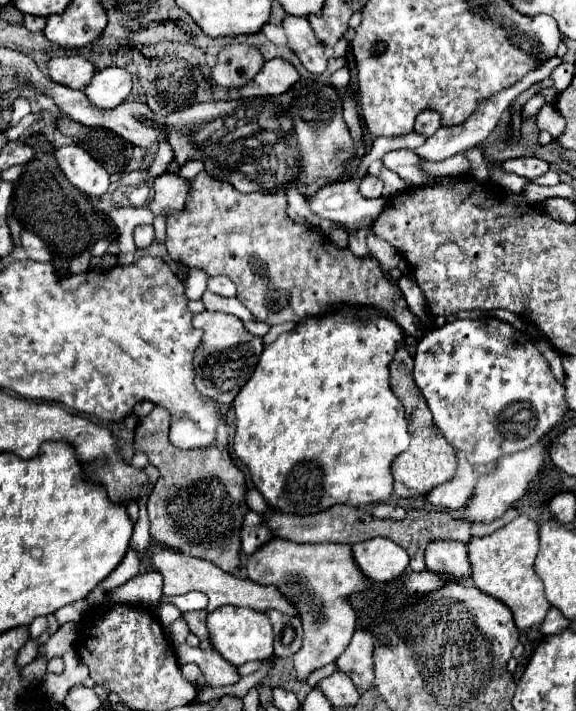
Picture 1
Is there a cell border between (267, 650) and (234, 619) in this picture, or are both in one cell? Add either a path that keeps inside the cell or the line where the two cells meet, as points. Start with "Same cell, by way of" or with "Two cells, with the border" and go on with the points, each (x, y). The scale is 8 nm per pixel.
Same cell, by way of (247, 641)

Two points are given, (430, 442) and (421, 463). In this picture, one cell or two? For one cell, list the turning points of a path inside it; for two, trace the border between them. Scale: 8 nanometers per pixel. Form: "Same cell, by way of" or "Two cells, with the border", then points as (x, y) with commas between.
Same cell, by way of (420, 452)

